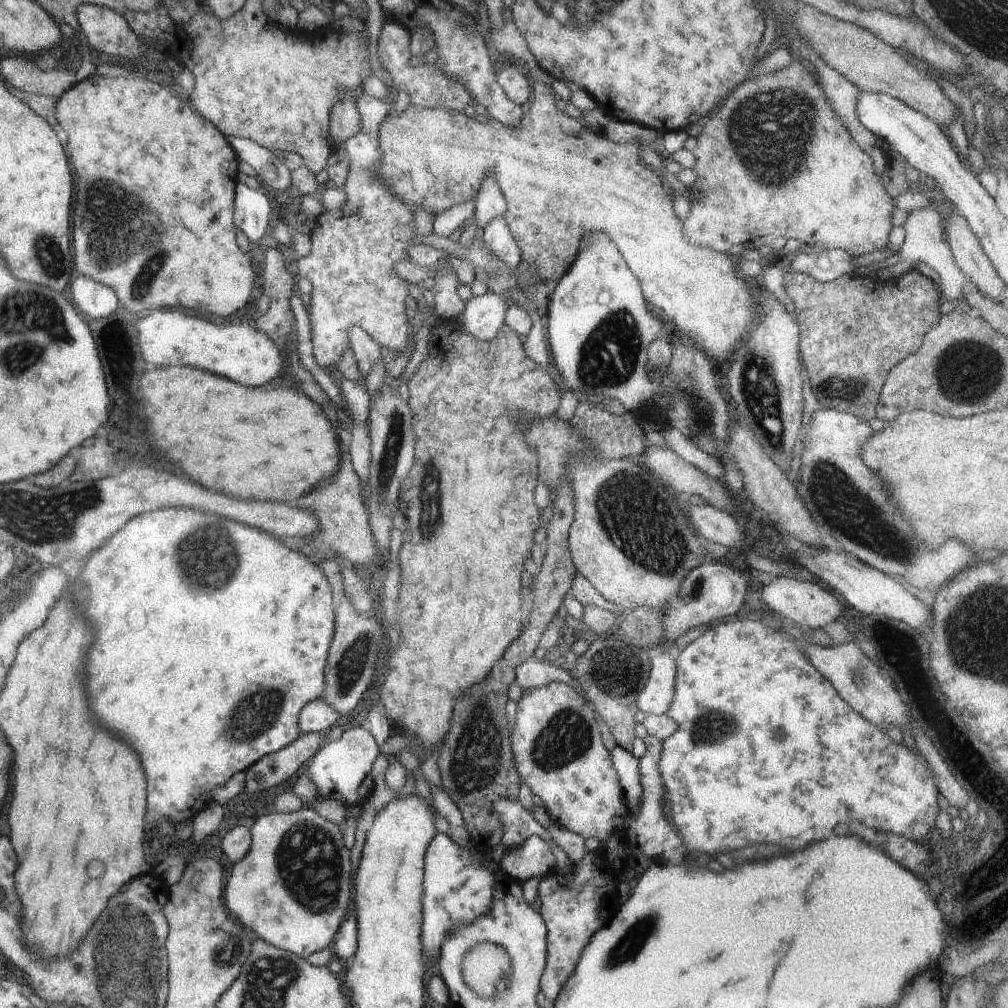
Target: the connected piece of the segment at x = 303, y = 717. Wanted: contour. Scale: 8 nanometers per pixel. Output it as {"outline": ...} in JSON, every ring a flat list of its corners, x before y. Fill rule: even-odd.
{"outline":[[317,698,302,707,297,720,298,728,302,734,321,733,330,728,340,716,342,715,326,704,322,698]]}

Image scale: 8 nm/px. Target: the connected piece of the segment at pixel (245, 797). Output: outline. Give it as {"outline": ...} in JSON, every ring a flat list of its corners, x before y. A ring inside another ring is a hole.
{"outline":[[298,775,292,776,268,790,262,792,242,792,222,805,224,818,218,826,219,836,223,836,233,828,246,827,250,829,259,817,266,816,274,811,277,796,285,792,293,792]]}

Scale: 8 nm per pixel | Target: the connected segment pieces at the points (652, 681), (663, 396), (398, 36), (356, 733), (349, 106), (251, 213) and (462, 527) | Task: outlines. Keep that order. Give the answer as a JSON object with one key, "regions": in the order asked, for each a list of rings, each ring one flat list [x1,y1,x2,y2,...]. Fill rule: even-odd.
{"regions":[[[667,651,651,660,648,682,639,694,637,707,645,715,665,715,675,691,676,661]],[[594,231,581,249,568,273,558,280,554,296,548,308,548,344,552,360,556,363,562,378,564,390,571,391,582,400,594,401,608,397,620,402,633,413,644,406,654,406,665,419,664,424,677,428,682,436,691,437,694,432,693,396,681,395,670,387,654,382,649,370,648,347,662,336,663,324,646,309,640,281,628,268,626,261,614,241,602,231]],[[386,20,377,38,377,56,381,66,388,70,393,80,393,94,406,92,410,96,410,104,417,107,434,109,444,107,451,111,464,112,464,108,472,101,471,94,466,87,449,76,446,76,434,65,410,66,408,63,412,57,409,51,409,32,398,23]],[[363,724,344,731,338,740,322,746,309,761,309,779,314,783,317,794,324,799,334,799,347,807,362,804,374,794,372,764,380,755,380,749,370,731]],[[346,93,345,97,338,101,329,112,329,141,337,146,338,142,344,142,351,136,358,134,361,129,361,116,356,108,353,96]],[[238,182,234,202,236,228,240,228,250,242,259,244,266,239,269,217,271,217,270,202,265,193]],[[502,325,496,338,491,341,478,340,470,333,460,332,456,328,448,330,446,340,452,342,452,348,446,354,441,348,442,344,440,342,432,340,427,344,432,354,429,354,428,358,419,366,415,375,406,382,409,388,409,401,407,403,413,414,415,455,414,464,405,478,399,494,399,501,402,504,399,510,410,522,410,544,403,543,399,558,401,573,399,576,400,588,397,607,400,612,398,612,397,620,400,624,402,638,390,652,390,662,388,662,390,670,388,670,388,676,386,676,386,680,380,688,380,698,381,703,385,706,385,715,394,730,400,731,404,735,410,734,422,744,423,754,418,753,416,749,409,748,409,751,420,761,424,761,430,756,431,752,440,748,440,744,442,744,449,729,454,700,457,700,458,696,463,695,472,685,480,684,490,674,492,668,500,662,510,643,517,639,522,631,521,623,524,621,522,620,524,616,520,610,523,603,523,598,520,595,520,590,522,590,520,576,524,571,524,561,531,557,532,546,536,544,534,533,536,529,541,528,541,510,535,503,535,486,537,485,535,454,527,448,520,438,514,436,514,430,512,430,510,422,514,422,515,426,516,418,520,420,522,416,526,416,526,419,541,419,556,415,561,398,561,391,548,371,531,358,528,358,528,355,524,352,523,338,518,336,508,325]]]}

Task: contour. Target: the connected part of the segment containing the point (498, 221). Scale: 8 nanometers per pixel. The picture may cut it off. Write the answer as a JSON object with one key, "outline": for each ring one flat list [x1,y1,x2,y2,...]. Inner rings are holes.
{"outline":[[496,217,484,227,484,244,510,271,523,268,521,250,504,217]]}

